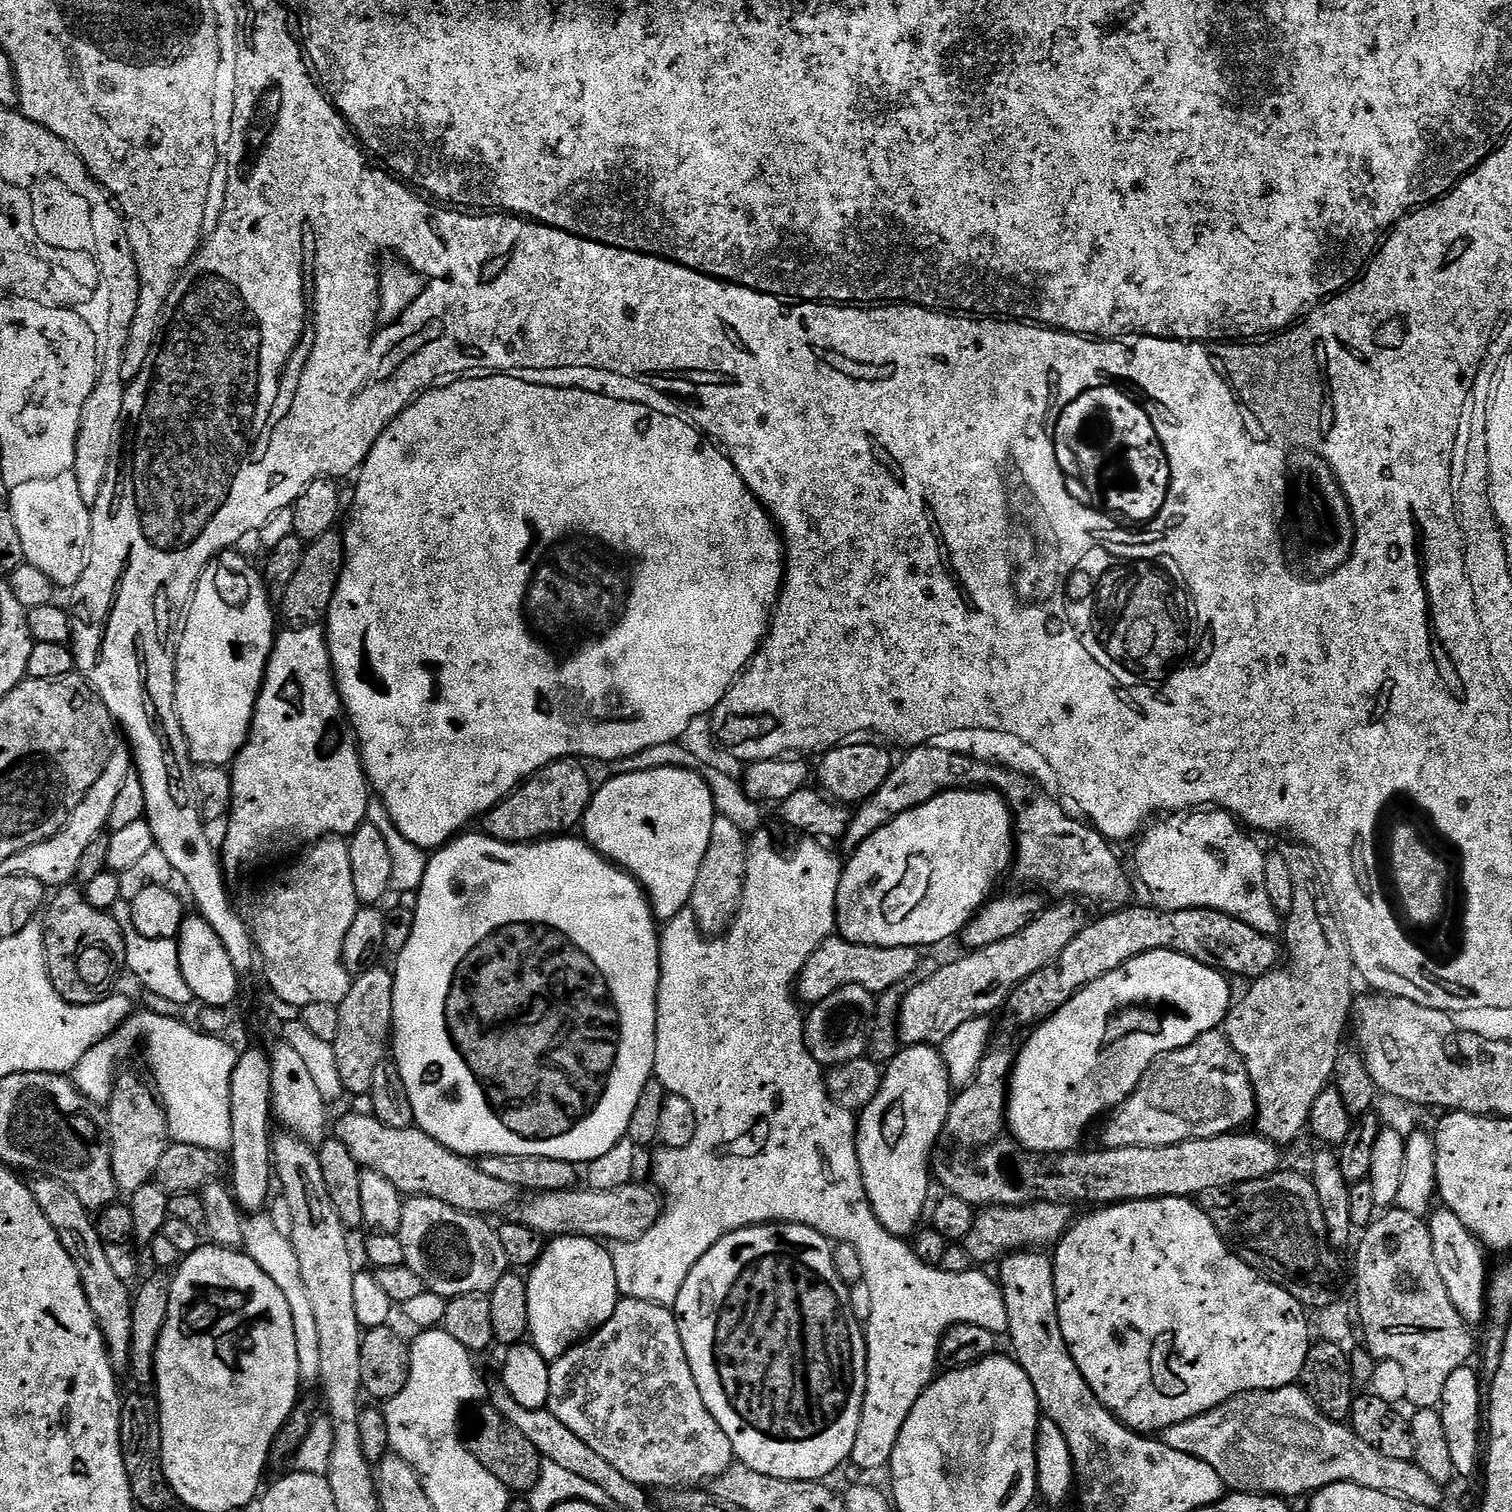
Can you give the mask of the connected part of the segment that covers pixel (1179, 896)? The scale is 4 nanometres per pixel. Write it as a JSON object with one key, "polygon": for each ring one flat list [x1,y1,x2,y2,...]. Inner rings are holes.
{"polygon":[[1189,810,1157,819,1139,837,1140,845,1136,848,1136,868,1145,890,1152,895,1151,903,1162,910,1218,910,1253,926,1259,933,1270,937,1279,935,1284,920,1282,916,1272,914,1266,858,1263,850,1247,834,1240,821,1231,812,1223,810]]}

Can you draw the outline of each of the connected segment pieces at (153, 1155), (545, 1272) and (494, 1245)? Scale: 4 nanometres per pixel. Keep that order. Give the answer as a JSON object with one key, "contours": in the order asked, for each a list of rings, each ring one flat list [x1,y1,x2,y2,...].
{"contours":[[[121,1075,106,1106,106,1135,114,1166,114,1180,117,1189,125,1194,142,1190,142,1186,155,1181,158,1162,162,1154,166,1154,170,1143,168,1116,159,1095,149,1085,148,1088,136,1076]],[[557,1236,549,1239,545,1243,542,1258,538,1258,536,1265,527,1273,526,1279,530,1306,528,1323,530,1344,549,1362,566,1354,575,1344,587,1340,606,1322,610,1322,614,1310,622,1299,618,1290,618,1274,614,1274,611,1251,601,1241,591,1240,585,1236]],[[409,1196,405,1199,404,1209,402,1210,402,1226,398,1233,402,1242,402,1250,404,1251,404,1263,410,1270,414,1270,414,1274,418,1276,424,1283,425,1289,439,1296,451,1298,453,1296,483,1296,494,1290,494,1286,498,1286,498,1278,502,1278,510,1271,510,1265,506,1258,506,1250,502,1250,502,1242,498,1242,498,1234,493,1225,488,1225,489,1221,483,1216,477,1216,470,1212,459,1212,456,1208,446,1206,446,1202,438,1202,438,1198,430,1198,429,1196]]]}

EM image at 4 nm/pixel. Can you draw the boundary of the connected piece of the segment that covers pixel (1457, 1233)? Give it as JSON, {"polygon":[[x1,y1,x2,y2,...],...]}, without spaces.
{"polygon":[[1437,1207,1427,1217,1426,1223,1430,1238,1434,1242,1434,1262,1438,1265,1438,1274,1442,1274,1442,1283,1450,1294,1450,1302,1454,1302,1454,1310,1458,1310,1464,1323,1469,1326,1485,1323,1490,1279,1490,1268,1484,1265,1485,1249,1480,1241,1470,1234,1470,1230,1462,1226,1458,1216,1448,1208]]}

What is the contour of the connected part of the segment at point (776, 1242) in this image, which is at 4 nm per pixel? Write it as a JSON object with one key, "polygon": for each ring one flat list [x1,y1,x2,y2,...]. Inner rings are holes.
{"polygon":[[755,1224,753,1228,734,1230,702,1254,694,1270,690,1270,674,1305,682,1346,686,1350,694,1382,698,1382,702,1402,706,1402,706,1410,714,1414,714,1422,718,1422,726,1438,730,1438,733,1457,739,1463,750,1466,750,1470,758,1470,758,1474,770,1474,770,1478,827,1481,831,1472,838,1471,844,1463,847,1465,851,1461,854,1438,858,1438,868,1381,868,1346,865,1329,854,1318,854,1310,850,1306,849,1285,844,1284,842,1278,838,1278,838,1270,834,1270,832,1250,833,1245,827,1236,801,1224]]}

